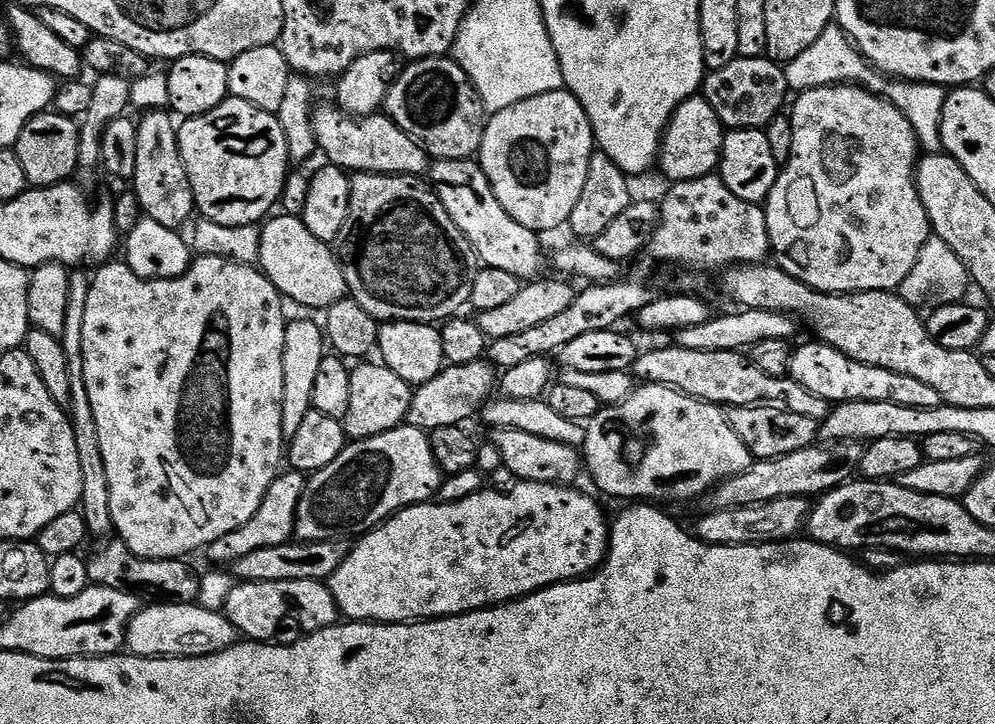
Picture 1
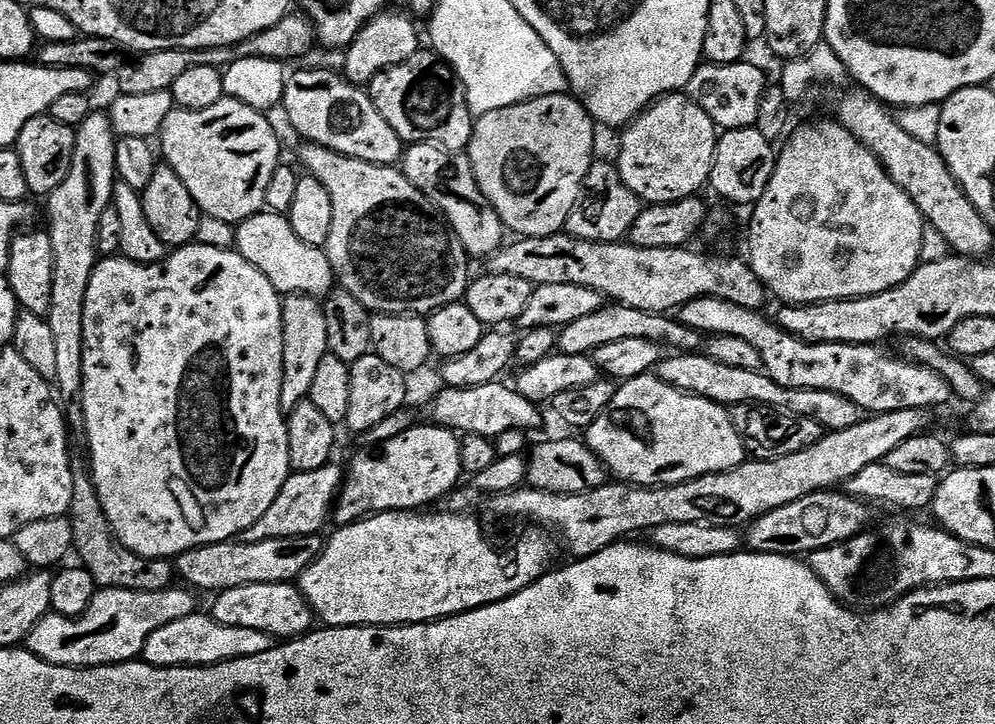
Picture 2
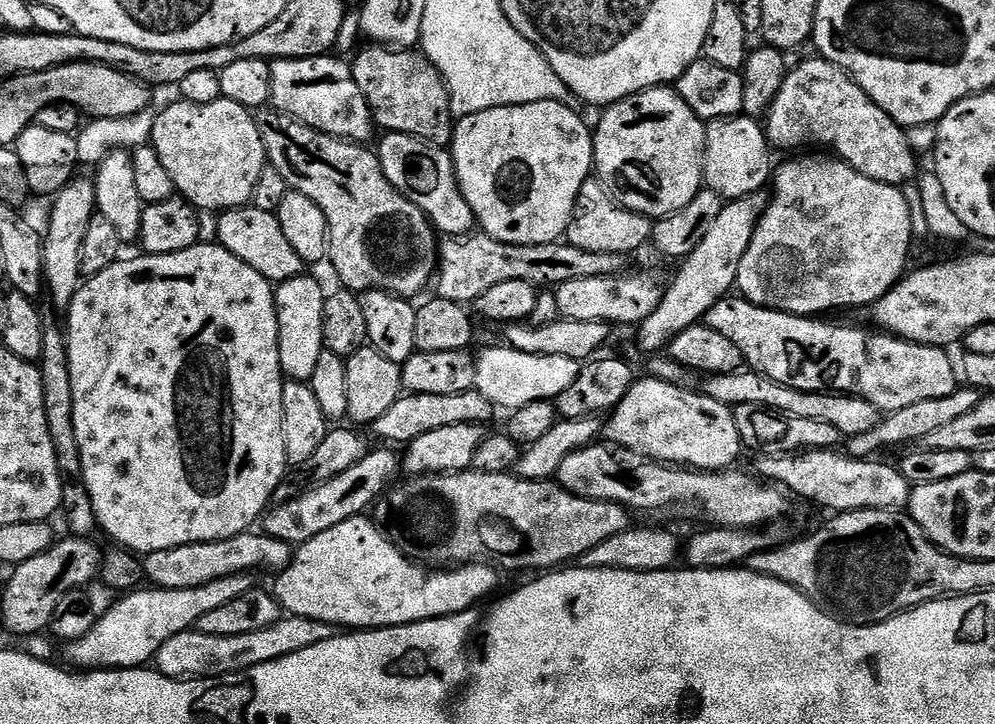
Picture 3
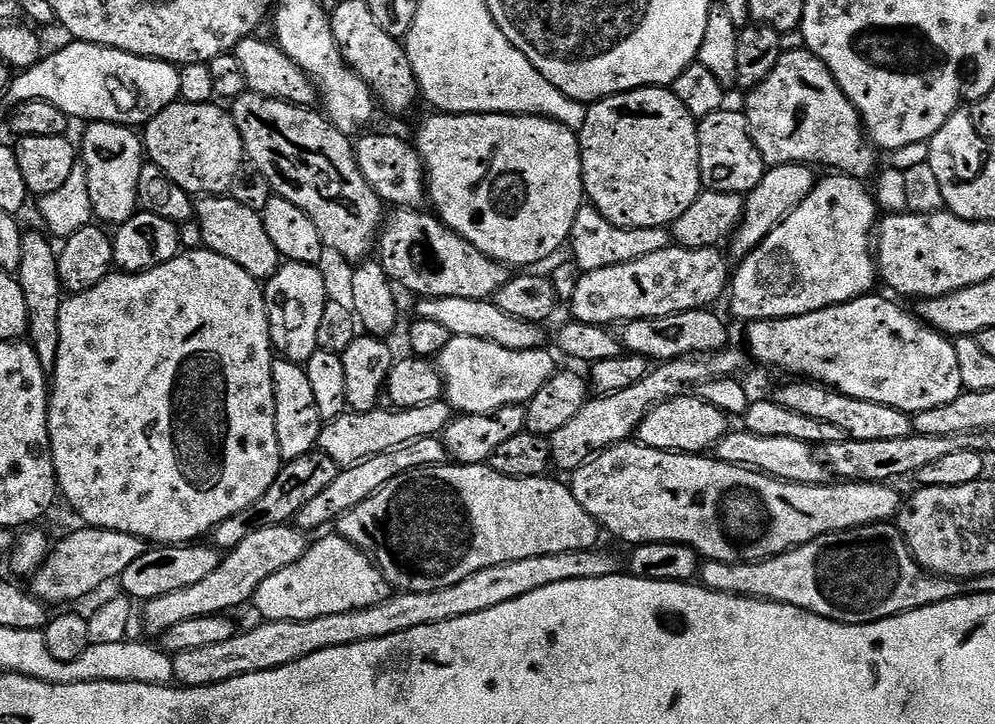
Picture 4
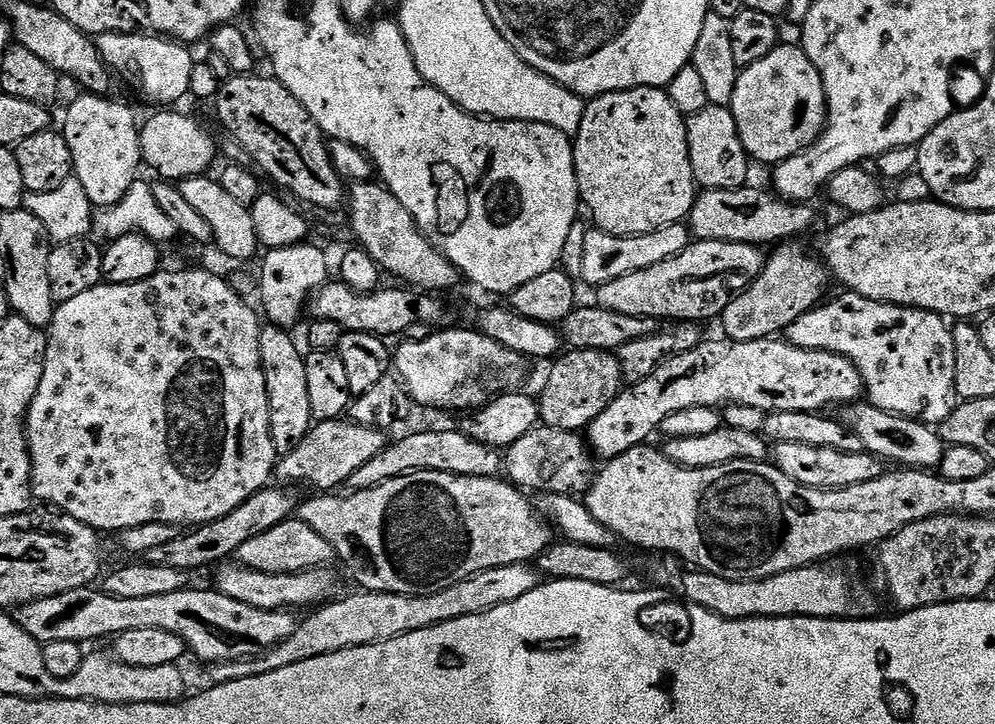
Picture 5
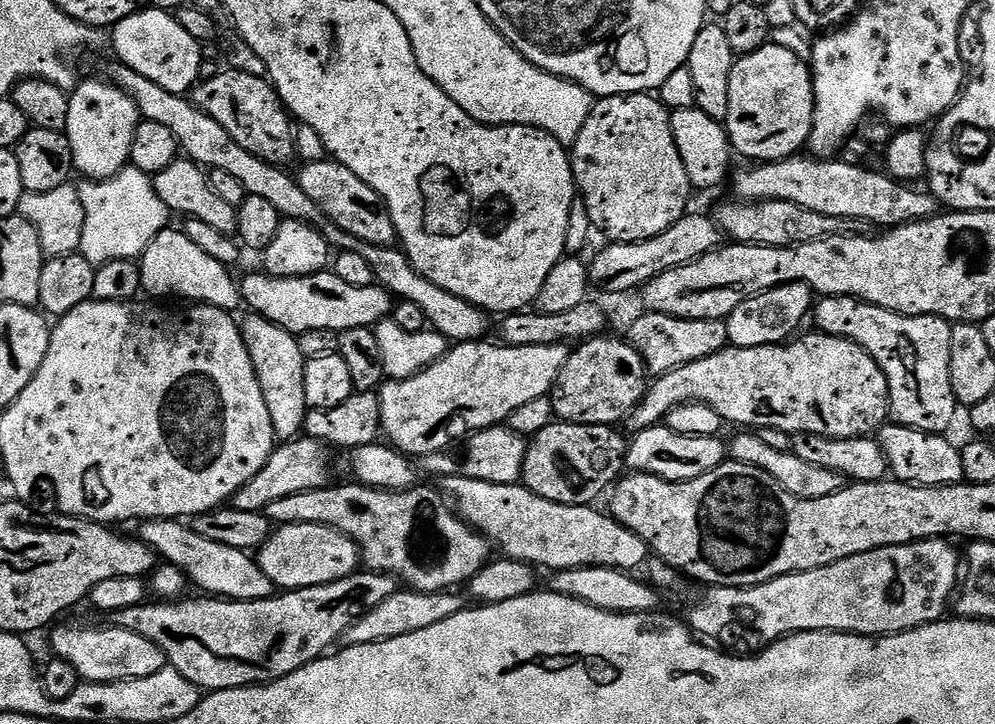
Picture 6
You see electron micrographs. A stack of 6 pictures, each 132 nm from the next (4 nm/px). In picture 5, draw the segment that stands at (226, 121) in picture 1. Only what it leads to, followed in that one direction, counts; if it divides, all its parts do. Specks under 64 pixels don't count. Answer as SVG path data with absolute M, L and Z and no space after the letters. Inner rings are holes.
M160 110L157 116L152 116L148 121L143 121L140 128L140 154L145 165L148 164L157 172L157 177L163 178L168 182L179 182L188 180L192 176L202 176L209 171L208 167L216 160L218 156L218 144L212 141L212 136L195 120L192 116L183 116L180 110Z

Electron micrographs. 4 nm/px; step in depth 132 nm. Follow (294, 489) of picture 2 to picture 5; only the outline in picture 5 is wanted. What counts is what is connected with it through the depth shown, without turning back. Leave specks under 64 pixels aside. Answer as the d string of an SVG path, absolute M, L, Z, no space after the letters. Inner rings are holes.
M459 430L412 432L401 440L393 439L387 448L374 454L374 458L366 462L366 466L358 466L358 470L350 474L347 487L354 492L366 490L374 486L382 486L382 482L390 482L390 478L398 478L411 472L445 472L455 476L496 478L502 472L502 456L497 449L482 446L482 442L474 442L474 438Z

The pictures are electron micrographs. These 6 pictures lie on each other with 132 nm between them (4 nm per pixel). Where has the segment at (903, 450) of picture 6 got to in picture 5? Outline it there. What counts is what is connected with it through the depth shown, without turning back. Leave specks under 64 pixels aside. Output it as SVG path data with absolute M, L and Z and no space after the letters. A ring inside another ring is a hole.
M867 402L849 404L847 405L846 412L848 412L846 423L853 432L858 434L858 438L862 438L864 451L874 453L875 456L880 457L880 459L885 462L897 460L897 462L900 463L897 465L903 466L908 470L939 469L942 458L944 457L946 445L935 427L923 424L921 420L911 420L909 416L899 416L893 412L878 410L878 406L874 406Z

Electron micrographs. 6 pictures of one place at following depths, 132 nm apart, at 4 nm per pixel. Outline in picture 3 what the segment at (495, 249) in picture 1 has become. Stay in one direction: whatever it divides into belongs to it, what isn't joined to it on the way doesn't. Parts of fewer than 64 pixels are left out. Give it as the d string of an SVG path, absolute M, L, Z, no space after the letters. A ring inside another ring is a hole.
M390 132L381 137L378 155L382 174L386 174L390 186L410 198L410 202L414 202L414 206L428 216L437 233L445 237L469 235L477 227L476 215L474 210L470 210L470 202L466 202L456 181L451 151L439 144L431 144L429 140L401 132Z

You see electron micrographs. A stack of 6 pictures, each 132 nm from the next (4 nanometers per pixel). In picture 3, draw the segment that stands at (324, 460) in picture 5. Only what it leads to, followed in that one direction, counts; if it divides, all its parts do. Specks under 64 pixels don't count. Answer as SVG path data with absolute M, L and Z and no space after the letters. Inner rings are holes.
M477 390L462 394L422 394L421 396L404 394L401 395L398 402L394 402L394 406L390 406L390 410L386 410L386 414L382 414L382 418L378 418L378 422L371 424L370 428L372 432L376 432L380 442L387 442L392 446L397 446L396 444L407 446L414 438L418 438L430 430L442 430L442 426L454 426L455 424L487 425L486 422L491 418L492 412L494 413L494 405Z

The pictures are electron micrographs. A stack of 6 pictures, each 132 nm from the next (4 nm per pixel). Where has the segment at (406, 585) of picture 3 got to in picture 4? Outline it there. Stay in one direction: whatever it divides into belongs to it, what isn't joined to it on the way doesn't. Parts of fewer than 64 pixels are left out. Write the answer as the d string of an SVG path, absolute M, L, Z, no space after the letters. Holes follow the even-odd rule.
M339 534L331 535L322 537L317 544L316 541L309 543L308 552L302 554L294 566L278 570L278 574L266 578L266 582L258 586L254 605L264 615L261 617L265 621L326 618L330 614L346 614L369 608L388 599L390 585L375 560Z

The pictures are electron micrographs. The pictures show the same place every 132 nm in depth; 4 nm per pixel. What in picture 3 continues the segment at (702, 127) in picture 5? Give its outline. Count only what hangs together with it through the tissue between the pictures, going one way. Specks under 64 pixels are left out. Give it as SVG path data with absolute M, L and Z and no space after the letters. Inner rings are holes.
M741 114L728 120L711 121L706 128L704 147L704 182L707 191L718 193L725 201L761 191L774 176L772 155L774 152L765 129L755 119Z

